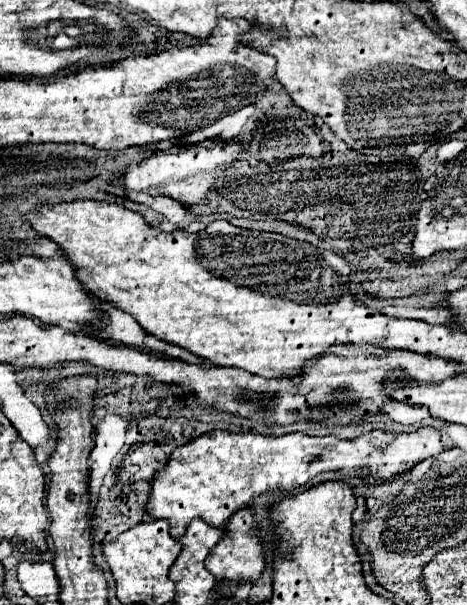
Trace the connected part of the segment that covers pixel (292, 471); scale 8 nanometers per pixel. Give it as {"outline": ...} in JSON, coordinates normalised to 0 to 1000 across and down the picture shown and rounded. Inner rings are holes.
{"outline":[[[906,706],[889,716],[820,716],[820,712],[794,712],[773,719],[756,729],[734,729],[722,722],[666,722],[653,716],[619,716],[602,722],[585,719],[550,719],[550,716],[486,716],[486,712],[448,712],[409,732],[379,739],[366,755],[358,759],[358,769],[332,782],[323,795],[323,815],[315,828],[315,848],[328,858],[353,858],[362,861],[362,884],[370,891],[383,891],[409,858],[426,855],[439,864],[456,871],[478,871],[486,858],[512,845],[516,838],[529,838],[542,821],[567,818],[567,815],[593,815],[593,812],[627,812],[636,805],[649,805],[662,792],[670,792],[679,782],[692,779],[786,779],[790,795],[824,795],[854,782],[859,769],[889,769],[910,759],[931,759],[949,739],[940,726],[940,712],[923,706]]]}

